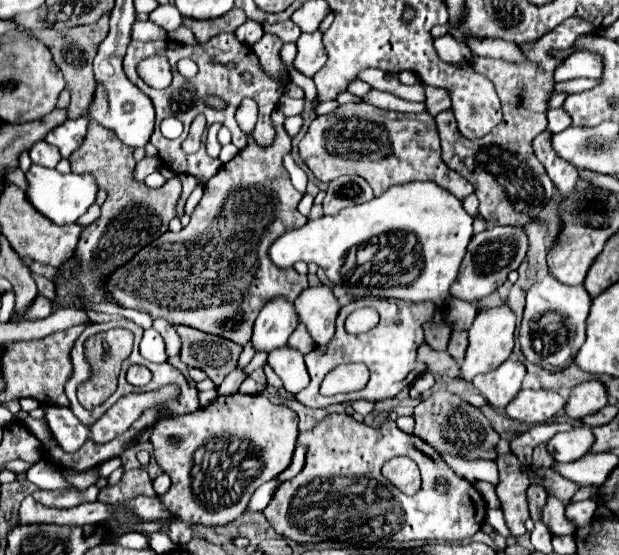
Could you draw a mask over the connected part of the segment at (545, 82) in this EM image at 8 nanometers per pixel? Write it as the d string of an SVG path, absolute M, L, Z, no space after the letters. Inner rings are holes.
M566 20L558 28L550 30L538 44L522 48L528 56L528 64L506 64L502 60L490 60L472 56L470 64L474 72L486 74L494 86L496 94L502 100L504 118L498 128L492 128L490 134L478 140L466 140L456 126L452 110L444 110L436 116L436 126L442 140L442 158L446 164L468 178L480 200L480 214L488 226L526 226L532 222L540 210L550 202L554 184L542 168L540 160L532 152L532 140L546 130L546 110L548 96L554 86L552 72L560 60L550 54L550 50L566 50L574 44L574 36L582 32L592 32L594 26L584 20Z

